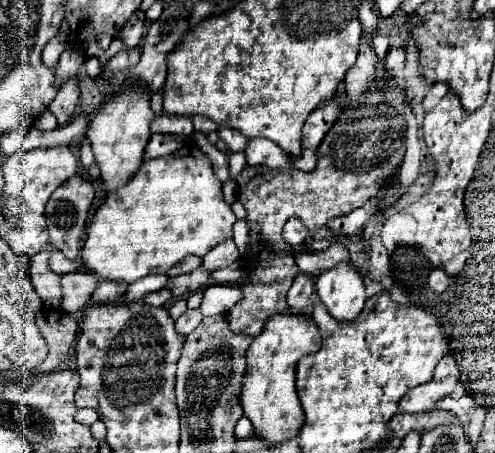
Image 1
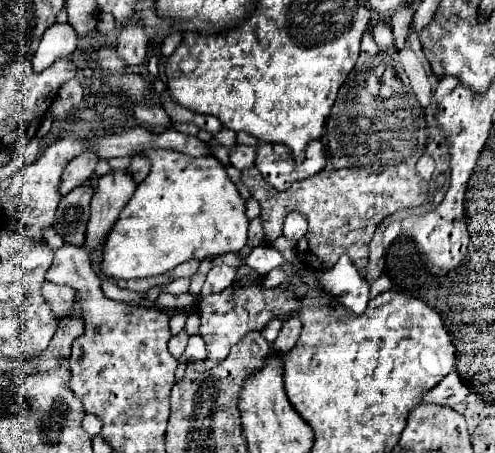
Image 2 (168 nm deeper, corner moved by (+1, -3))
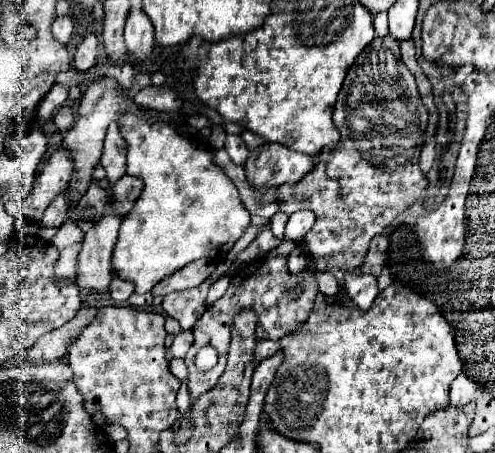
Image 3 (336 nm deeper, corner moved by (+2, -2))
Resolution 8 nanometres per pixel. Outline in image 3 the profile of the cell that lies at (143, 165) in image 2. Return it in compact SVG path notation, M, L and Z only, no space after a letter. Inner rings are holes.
M124 175L116 185L110 187L110 191L112 191L112 199L118 203L118 211L126 215L142 191L142 181L132 175Z

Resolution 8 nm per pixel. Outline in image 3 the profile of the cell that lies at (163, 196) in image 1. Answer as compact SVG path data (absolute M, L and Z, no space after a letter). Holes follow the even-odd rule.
M124 113L118 121L120 133L128 143L128 175L142 177L144 189L120 225L118 243L112 253L112 267L116 275L132 281L136 285L136 293L148 293L158 281L196 259L226 259L232 245L250 227L250 211L240 201L236 185L218 165L212 163L212 153L204 145L194 145L180 137L168 123L150 123L132 113Z

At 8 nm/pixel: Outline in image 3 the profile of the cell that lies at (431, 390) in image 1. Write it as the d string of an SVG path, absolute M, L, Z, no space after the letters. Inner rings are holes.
M460 373L450 385L450 405L466 405L468 401L474 399L474 391L476 383L464 373Z

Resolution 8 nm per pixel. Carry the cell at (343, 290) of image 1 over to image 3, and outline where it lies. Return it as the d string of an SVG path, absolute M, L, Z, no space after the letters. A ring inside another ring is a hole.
M352 271L344 273L342 289L348 293L348 297L354 301L354 305L358 305L362 311L366 311L372 305L374 297L378 295L374 275L358 275Z

